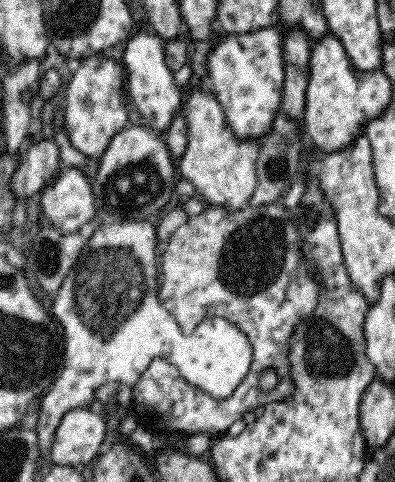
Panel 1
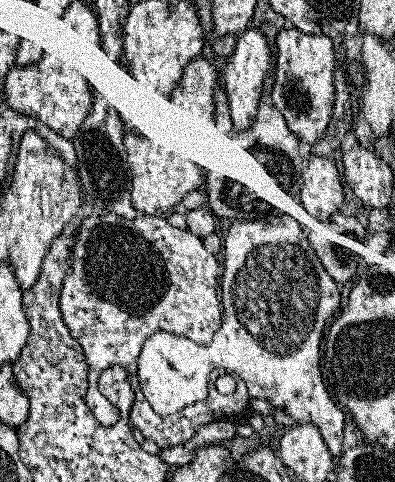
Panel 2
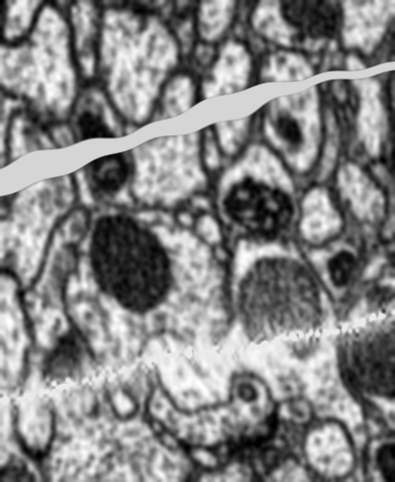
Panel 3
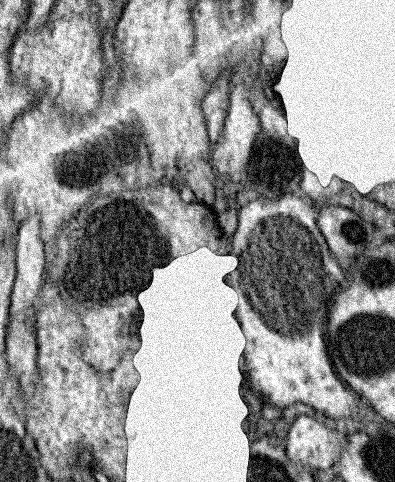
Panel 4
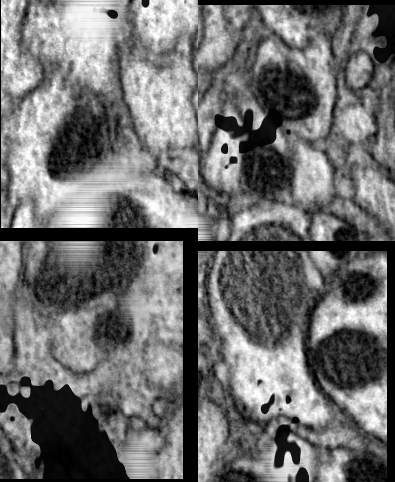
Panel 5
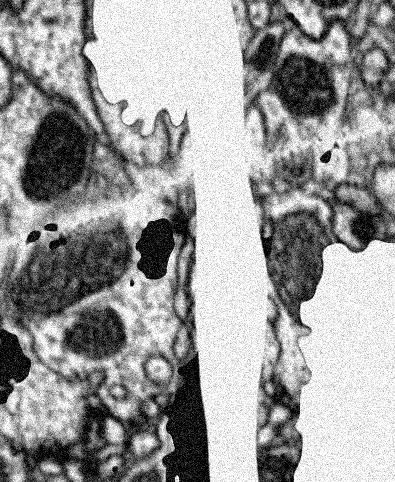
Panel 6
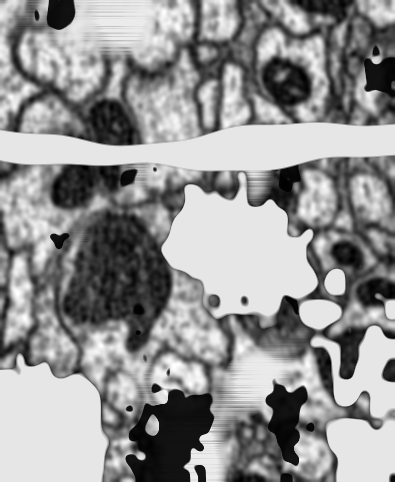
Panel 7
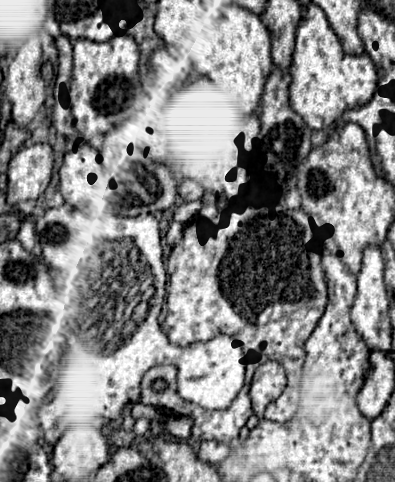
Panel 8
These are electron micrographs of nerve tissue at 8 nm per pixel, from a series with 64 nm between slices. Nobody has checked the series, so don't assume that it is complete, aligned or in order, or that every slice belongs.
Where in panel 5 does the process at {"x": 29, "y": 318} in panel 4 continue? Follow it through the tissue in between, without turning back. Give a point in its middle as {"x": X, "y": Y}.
{"x": 0, "y": 328}

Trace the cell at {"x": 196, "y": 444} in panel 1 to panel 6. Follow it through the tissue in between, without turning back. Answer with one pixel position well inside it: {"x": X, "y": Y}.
{"x": 142, "y": 442}

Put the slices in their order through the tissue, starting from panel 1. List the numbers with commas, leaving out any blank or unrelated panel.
1, 3, 2, 8, 7, 4, 5, 6

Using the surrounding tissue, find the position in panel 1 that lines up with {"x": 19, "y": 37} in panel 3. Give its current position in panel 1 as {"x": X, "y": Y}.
{"x": 357, "y": 57}

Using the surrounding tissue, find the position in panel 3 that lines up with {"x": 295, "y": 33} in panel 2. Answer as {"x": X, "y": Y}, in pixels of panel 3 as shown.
{"x": 274, "y": 49}

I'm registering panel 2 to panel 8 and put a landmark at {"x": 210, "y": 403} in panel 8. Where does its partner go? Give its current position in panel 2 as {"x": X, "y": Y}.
{"x": 174, "y": 406}

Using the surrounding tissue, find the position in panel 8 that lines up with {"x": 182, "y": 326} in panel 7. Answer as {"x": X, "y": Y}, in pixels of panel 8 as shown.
{"x": 208, "y": 316}

